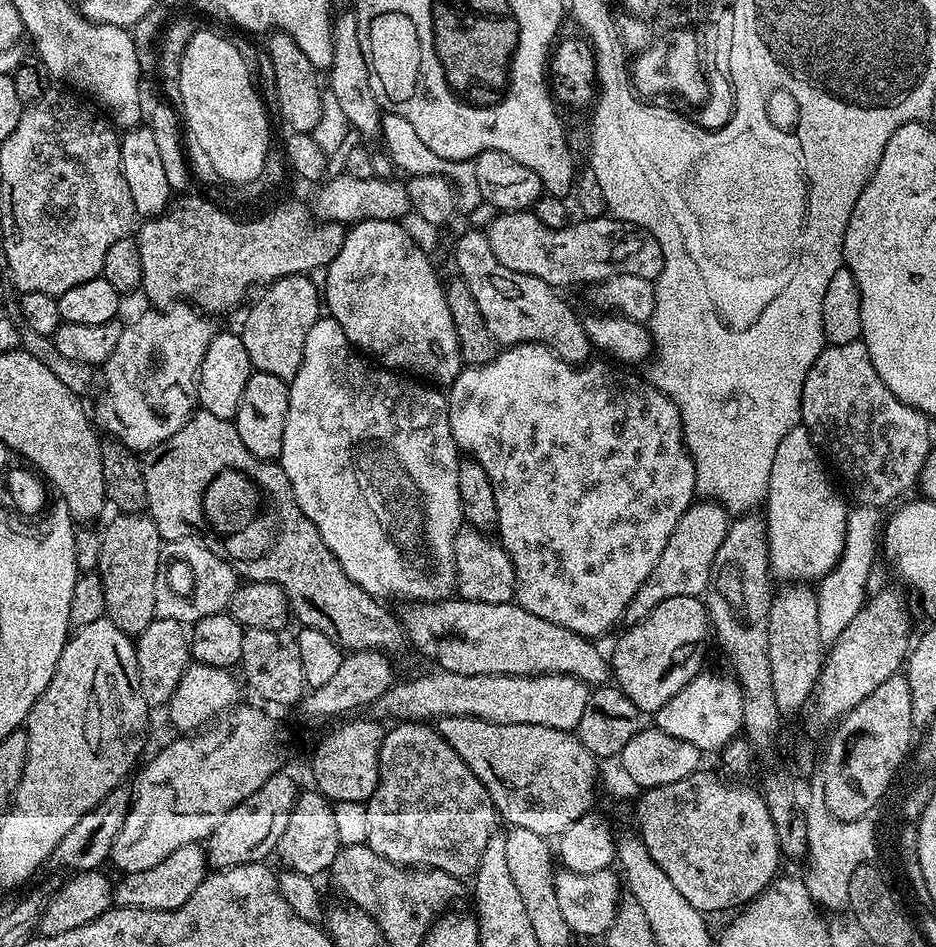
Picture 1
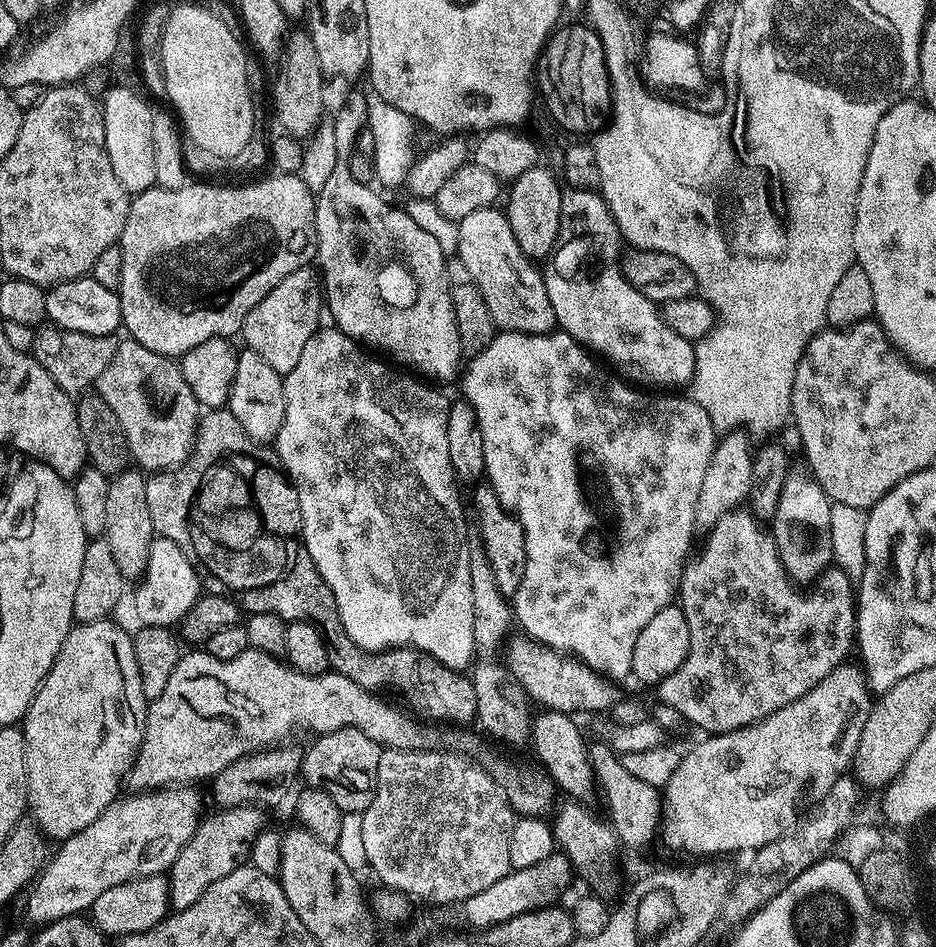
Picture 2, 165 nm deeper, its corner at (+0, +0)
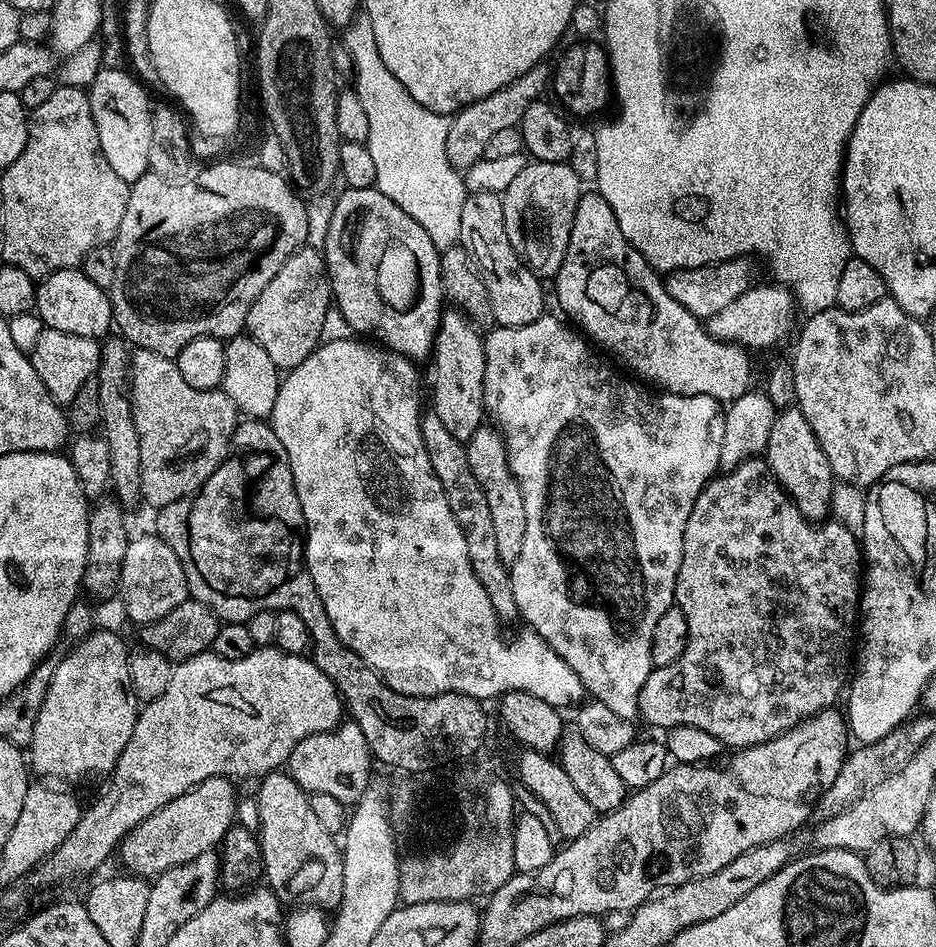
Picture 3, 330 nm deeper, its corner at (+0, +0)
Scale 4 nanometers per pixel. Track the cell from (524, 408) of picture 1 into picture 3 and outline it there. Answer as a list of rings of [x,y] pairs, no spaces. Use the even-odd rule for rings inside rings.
[[[545,314],[539,316],[534,322],[530,322],[526,326],[514,326],[513,328],[493,327],[491,329],[493,332],[490,334],[487,333],[484,336],[484,357],[486,358],[484,406],[487,415],[489,417],[493,416],[497,420],[493,421],[498,425],[500,435],[504,437],[504,445],[506,446],[506,454],[510,462],[510,470],[514,474],[516,481],[520,484],[522,502],[526,502],[526,539],[522,542],[522,554],[518,554],[518,558],[510,565],[512,585],[514,586],[514,602],[516,603],[519,619],[521,621],[524,619],[528,623],[525,625],[546,640],[548,645],[566,662],[566,666],[570,666],[570,670],[574,670],[574,674],[578,674],[578,678],[584,683],[587,695],[595,703],[614,710],[614,714],[618,714],[618,718],[635,721],[640,716],[640,701],[642,699],[640,691],[646,682],[646,678],[651,676],[654,671],[652,662],[652,635],[654,634],[654,626],[658,626],[658,618],[662,618],[662,614],[666,614],[666,610],[673,607],[676,599],[676,579],[678,578],[678,570],[682,566],[682,546],[684,545],[684,535],[686,534],[686,522],[694,510],[694,502],[698,498],[698,494],[702,494],[702,490],[708,485],[708,481],[717,475],[718,469],[720,468],[720,451],[722,450],[722,438],[724,437],[724,412],[722,411],[721,401],[710,398],[709,396],[679,396],[673,392],[659,392],[653,390],[651,387],[645,386],[643,383],[637,382],[635,379],[629,378],[627,375],[624,375],[625,377],[619,376],[610,365],[603,364],[592,353],[593,345],[579,331],[573,330],[574,332],[571,332],[563,324],[565,321],[563,319],[560,320],[555,320],[551,314]]]

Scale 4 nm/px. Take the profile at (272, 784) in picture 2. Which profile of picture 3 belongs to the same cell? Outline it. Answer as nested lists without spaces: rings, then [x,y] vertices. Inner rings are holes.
[[[227,776],[206,778],[206,782],[198,782],[190,790],[178,794],[178,798],[166,802],[166,806],[146,817],[120,842],[118,857],[128,867],[125,869],[134,876],[155,878],[174,866],[190,862],[190,858],[198,858],[198,854],[215,849],[235,821],[232,819],[236,816],[236,788],[232,784],[235,783]]]

